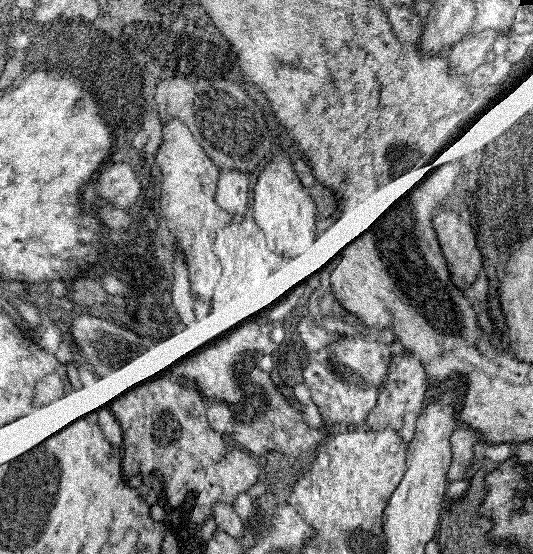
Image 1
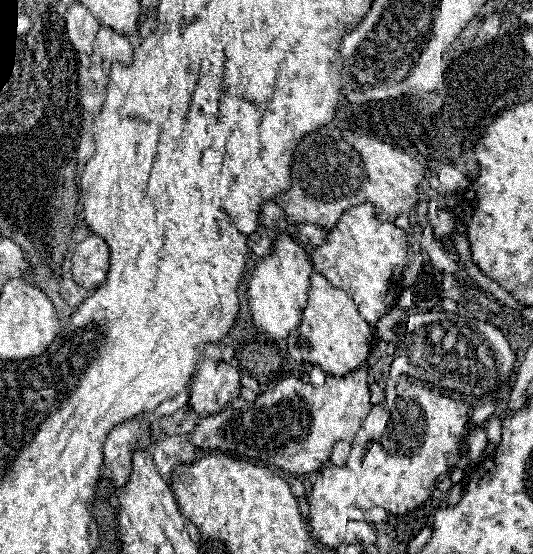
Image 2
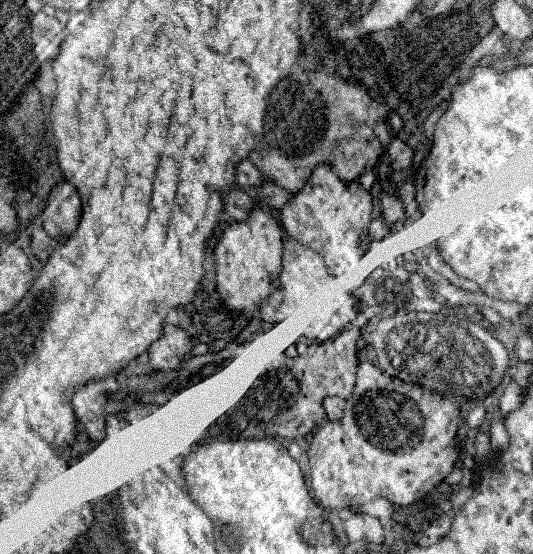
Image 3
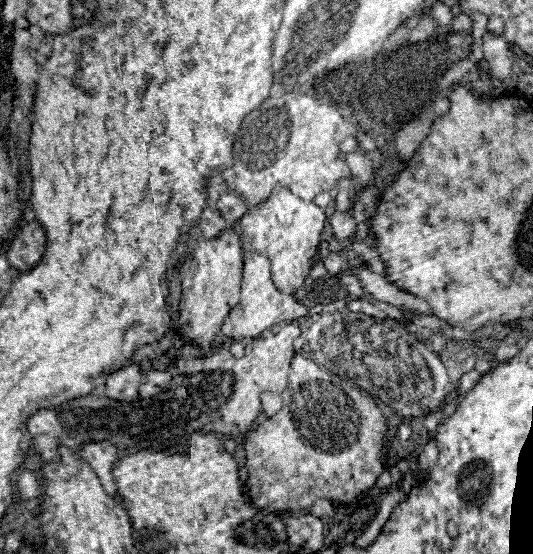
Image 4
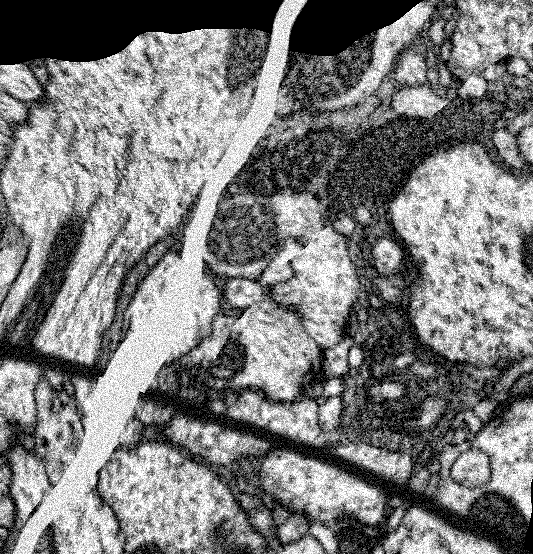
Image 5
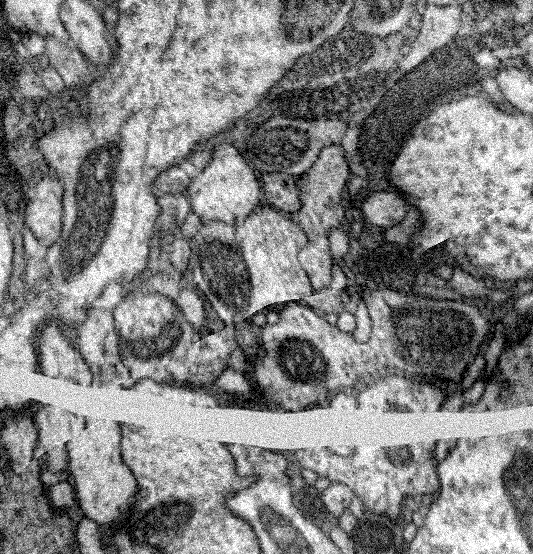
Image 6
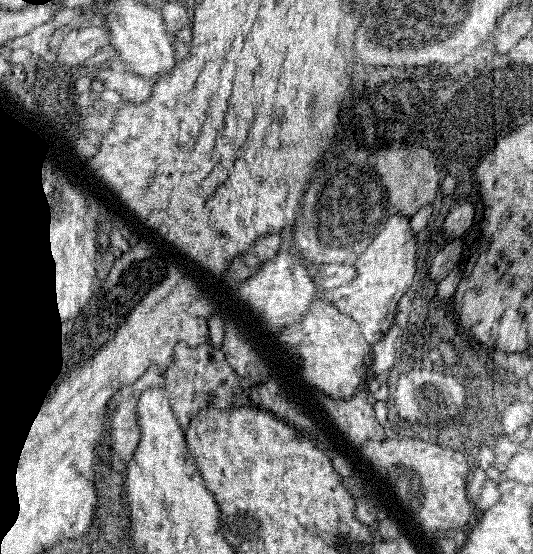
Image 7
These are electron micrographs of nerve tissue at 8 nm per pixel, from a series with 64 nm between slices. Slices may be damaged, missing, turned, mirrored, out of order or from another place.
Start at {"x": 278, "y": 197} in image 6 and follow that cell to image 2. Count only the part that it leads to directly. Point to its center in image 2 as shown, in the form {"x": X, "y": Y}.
{"x": 310, "y": 234}

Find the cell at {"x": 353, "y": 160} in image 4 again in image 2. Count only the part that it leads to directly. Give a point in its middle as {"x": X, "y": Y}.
{"x": 447, "y": 179}

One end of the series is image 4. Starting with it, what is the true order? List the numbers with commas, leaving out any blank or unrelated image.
4, 3, 2, 7, 5, 1, 6

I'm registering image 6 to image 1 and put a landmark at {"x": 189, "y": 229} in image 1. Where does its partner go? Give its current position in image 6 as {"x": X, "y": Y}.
{"x": 322, "y": 231}

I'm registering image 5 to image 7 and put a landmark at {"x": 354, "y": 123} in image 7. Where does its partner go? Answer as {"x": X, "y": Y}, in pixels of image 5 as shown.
{"x": 251, "y": 175}

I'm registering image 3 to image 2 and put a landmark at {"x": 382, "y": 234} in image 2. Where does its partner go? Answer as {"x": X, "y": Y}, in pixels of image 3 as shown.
{"x": 352, "y": 191}

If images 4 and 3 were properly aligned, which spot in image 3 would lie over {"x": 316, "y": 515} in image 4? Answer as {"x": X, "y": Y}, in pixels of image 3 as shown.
{"x": 379, "y": 514}

